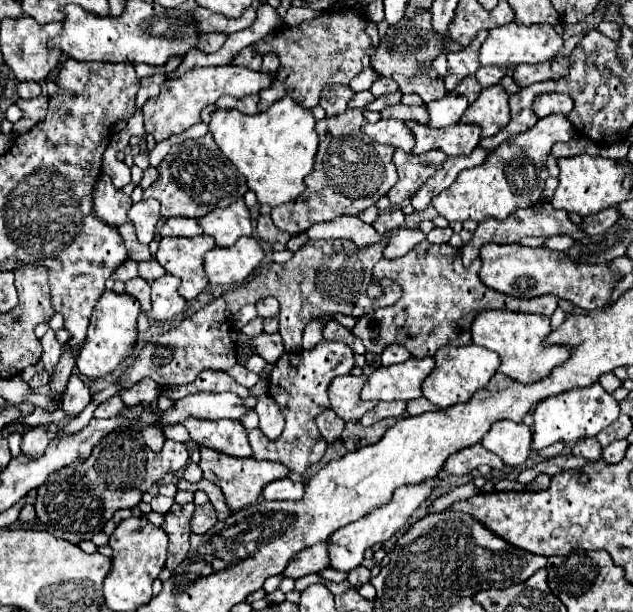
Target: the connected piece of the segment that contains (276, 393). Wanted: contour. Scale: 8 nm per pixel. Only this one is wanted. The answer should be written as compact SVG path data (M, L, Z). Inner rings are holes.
M319 342L313 350L285 352L273 366L269 374L269 396L277 402L281 414L285 416L285 428L279 440L269 440L259 428L249 432L249 442L253 448L255 460L279 462L285 468L303 474L309 466L317 464L327 448L327 442L315 426L315 416L329 408L327 388L335 376L349 374L355 366L353 350L339 342ZM273 378L273 380L271 380Z

